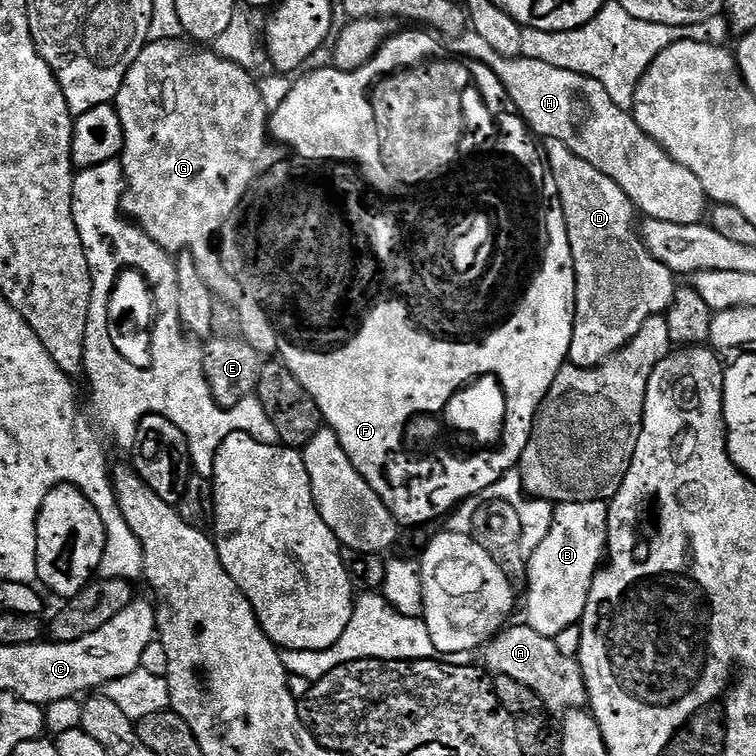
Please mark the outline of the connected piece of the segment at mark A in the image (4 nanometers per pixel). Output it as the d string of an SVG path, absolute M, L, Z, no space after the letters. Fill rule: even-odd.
M519 623L505 627L483 645L483 667L493 677L505 675L529 687L541 699L545 709L553 708L553 713L583 709L588 703L588 691L579 659L575 655L567 656L553 637L538 634L538 630L529 628L527 623Z

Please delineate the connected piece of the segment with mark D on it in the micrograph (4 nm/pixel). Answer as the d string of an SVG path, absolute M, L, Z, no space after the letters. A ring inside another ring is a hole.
M544 140L542 155L548 165L548 175L556 183L570 250L574 254L576 317L568 363L593 368L629 344L634 334L642 330L646 318L667 313L678 280L645 246L638 231L638 213L618 182L578 158L566 142Z

